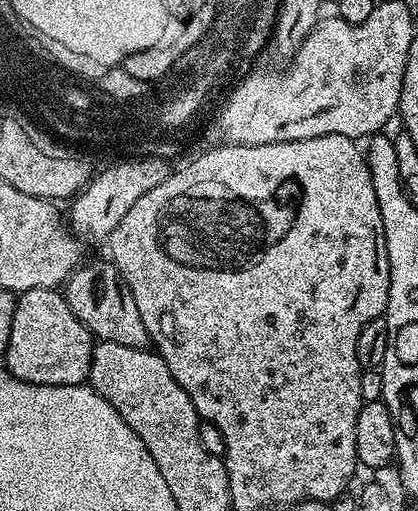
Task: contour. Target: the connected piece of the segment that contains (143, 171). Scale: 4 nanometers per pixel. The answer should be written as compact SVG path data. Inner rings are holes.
M156 156L121 158L110 164L113 164L110 168L105 168L102 172L100 169L93 179L72 197L68 205L70 208L67 220L78 237L90 236L93 240L104 241L115 230L115 226L123 222L127 210L131 210L131 206L135 206L135 202L143 198L147 190L155 190L155 186L167 179L171 171L170 165Z

